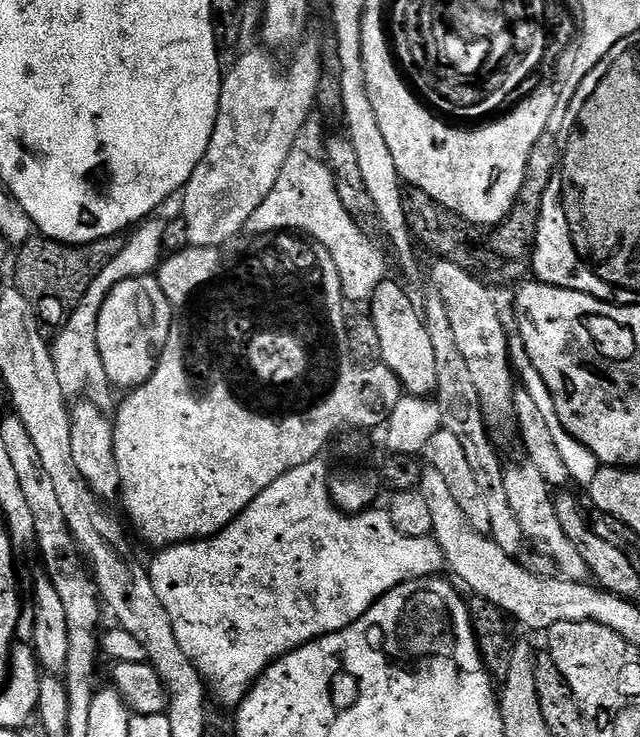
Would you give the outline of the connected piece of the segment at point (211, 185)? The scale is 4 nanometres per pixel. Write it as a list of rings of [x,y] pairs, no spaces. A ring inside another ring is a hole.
[[[317,48],[295,49],[296,57],[283,72],[270,57],[269,53],[250,52],[242,57],[232,69],[227,69],[220,85],[220,101],[218,102],[218,118],[214,122],[214,134],[210,138],[210,146],[198,162],[194,174],[188,179],[188,185],[182,190],[184,196],[184,213],[182,219],[188,228],[188,242],[193,248],[223,249],[241,231],[247,229],[250,214],[262,206],[266,194],[274,190],[274,182],[278,182],[278,174],[282,174],[282,166],[286,158],[297,147],[296,139],[304,128],[312,108],[317,107],[316,91],[322,75],[322,52]]]

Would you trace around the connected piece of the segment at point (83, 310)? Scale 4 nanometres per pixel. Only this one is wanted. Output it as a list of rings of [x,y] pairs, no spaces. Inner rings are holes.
[[[149,218],[139,225],[131,233],[132,237],[128,240],[128,245],[117,254],[116,257],[109,259],[96,272],[94,282],[90,290],[72,309],[68,323],[59,329],[60,336],[51,345],[52,361],[58,374],[58,386],[62,386],[65,397],[80,398],[87,388],[92,388],[95,384],[104,384],[106,377],[102,358],[98,354],[96,345],[96,331],[98,330],[98,314],[106,302],[106,298],[112,289],[118,284],[127,284],[128,281],[136,279],[137,276],[150,276],[159,269],[162,263],[162,234],[164,233],[165,221],[163,219]],[[112,260],[112,261],[111,261]],[[76,396],[76,397],[72,397]]]

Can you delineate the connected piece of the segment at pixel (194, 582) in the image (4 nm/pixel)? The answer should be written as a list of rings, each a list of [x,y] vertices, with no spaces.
[[[317,458],[309,464],[292,468],[291,471],[282,474],[282,478],[278,478],[278,482],[266,486],[266,490],[262,490],[262,494],[258,494],[258,498],[254,498],[254,502],[250,502],[250,506],[239,518],[233,520],[230,526],[226,526],[211,540],[176,544],[173,548],[165,548],[153,555],[156,557],[153,558],[152,564],[150,563],[150,575],[154,594],[158,594],[158,602],[162,602],[166,614],[170,614],[170,622],[174,626],[174,638],[178,638],[178,646],[182,646],[182,650],[186,650],[186,654],[192,659],[196,669],[200,671],[211,695],[215,699],[217,696],[224,704],[239,706],[244,701],[244,695],[252,689],[256,679],[272,665],[273,660],[277,660],[278,657],[284,656],[320,636],[329,636],[335,632],[340,632],[358,618],[362,618],[362,614],[366,614],[366,610],[370,610],[370,606],[374,606],[390,590],[394,590],[400,584],[406,584],[410,580],[436,578],[443,573],[440,571],[445,571],[444,555],[440,547],[436,545],[435,539],[415,540],[398,534],[398,530],[392,525],[387,511],[369,510],[359,514],[343,514],[333,504],[328,493],[330,472],[324,469],[322,461],[323,459]]]

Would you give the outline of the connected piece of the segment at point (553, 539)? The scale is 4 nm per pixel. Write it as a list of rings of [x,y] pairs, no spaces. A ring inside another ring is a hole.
[[[524,466],[521,472],[505,471],[504,481],[506,482],[506,498],[510,500],[510,510],[514,512],[514,518],[518,520],[518,526],[522,528],[525,541],[533,549],[550,557],[556,563],[556,571],[563,579],[575,582],[587,581],[590,573],[586,562],[582,562],[582,554],[578,554],[574,542],[570,542],[562,526],[558,526],[558,514],[550,485],[528,466]]]

